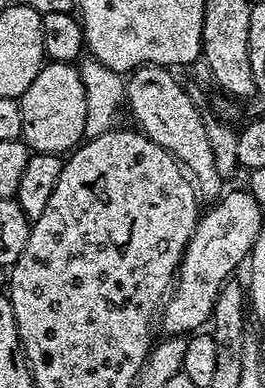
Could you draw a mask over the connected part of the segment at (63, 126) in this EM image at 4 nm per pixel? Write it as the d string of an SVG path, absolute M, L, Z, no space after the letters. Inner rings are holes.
M46 61L19 101L23 112L21 138L30 151L65 156L85 138L87 92L83 92L81 72L74 63Z

